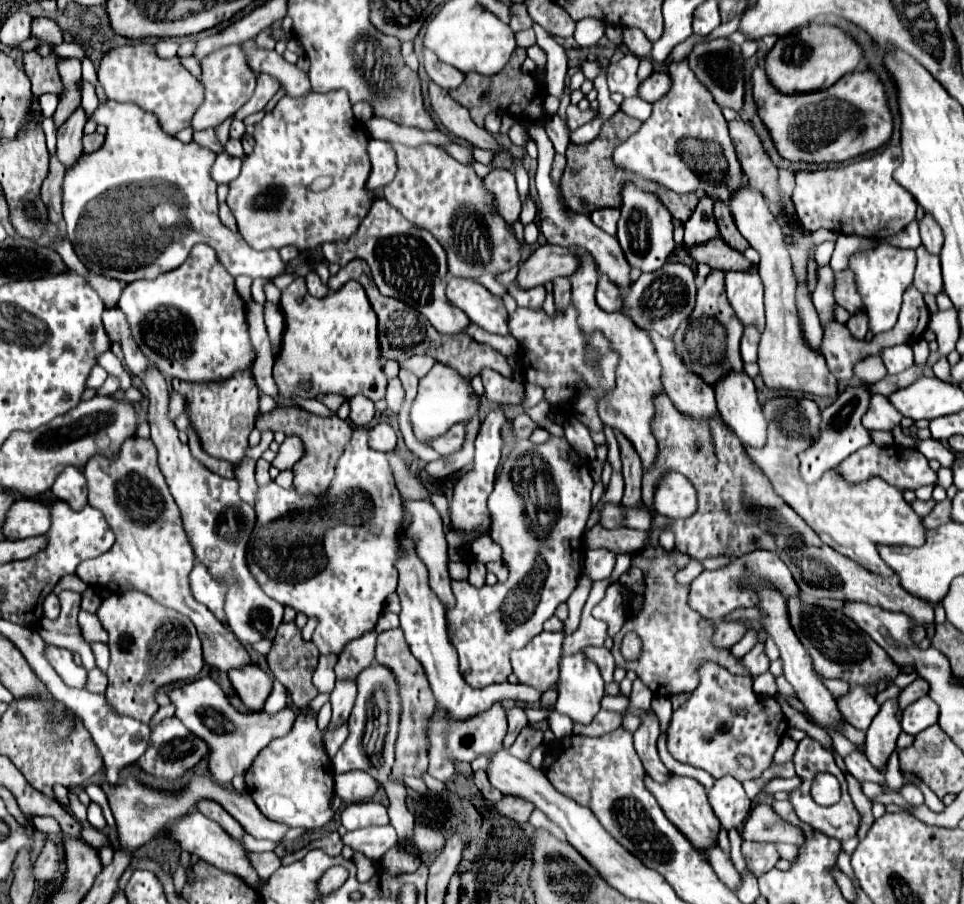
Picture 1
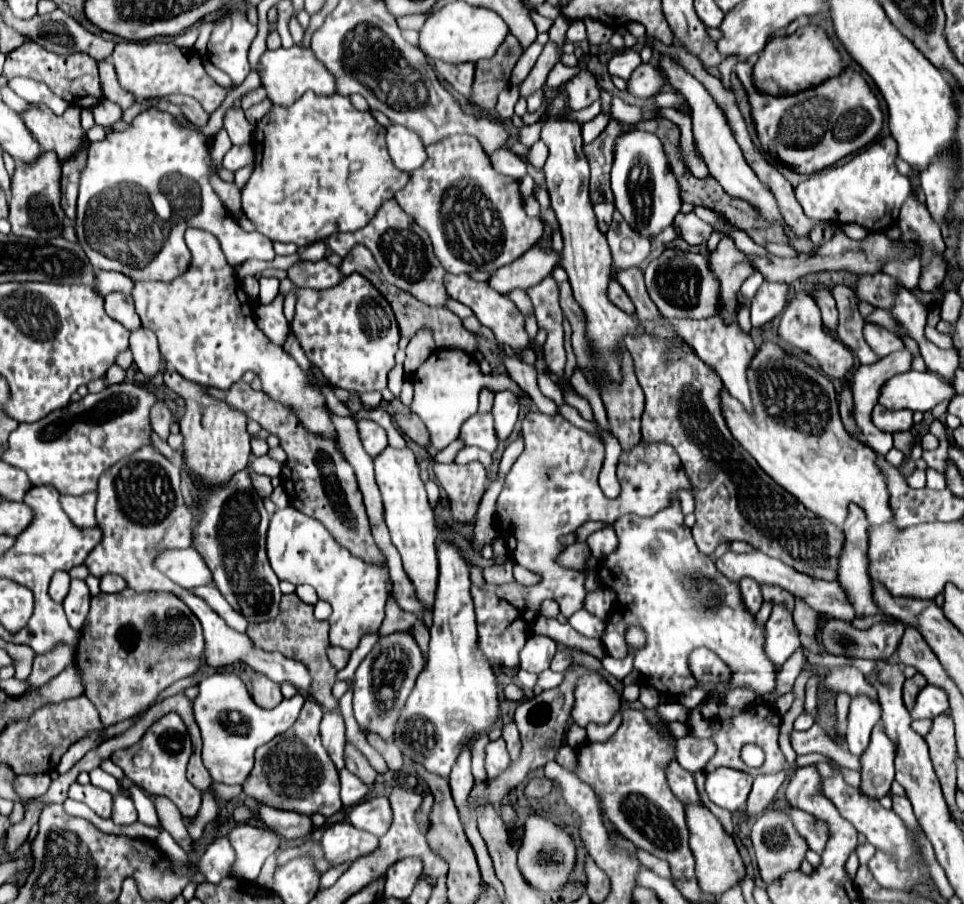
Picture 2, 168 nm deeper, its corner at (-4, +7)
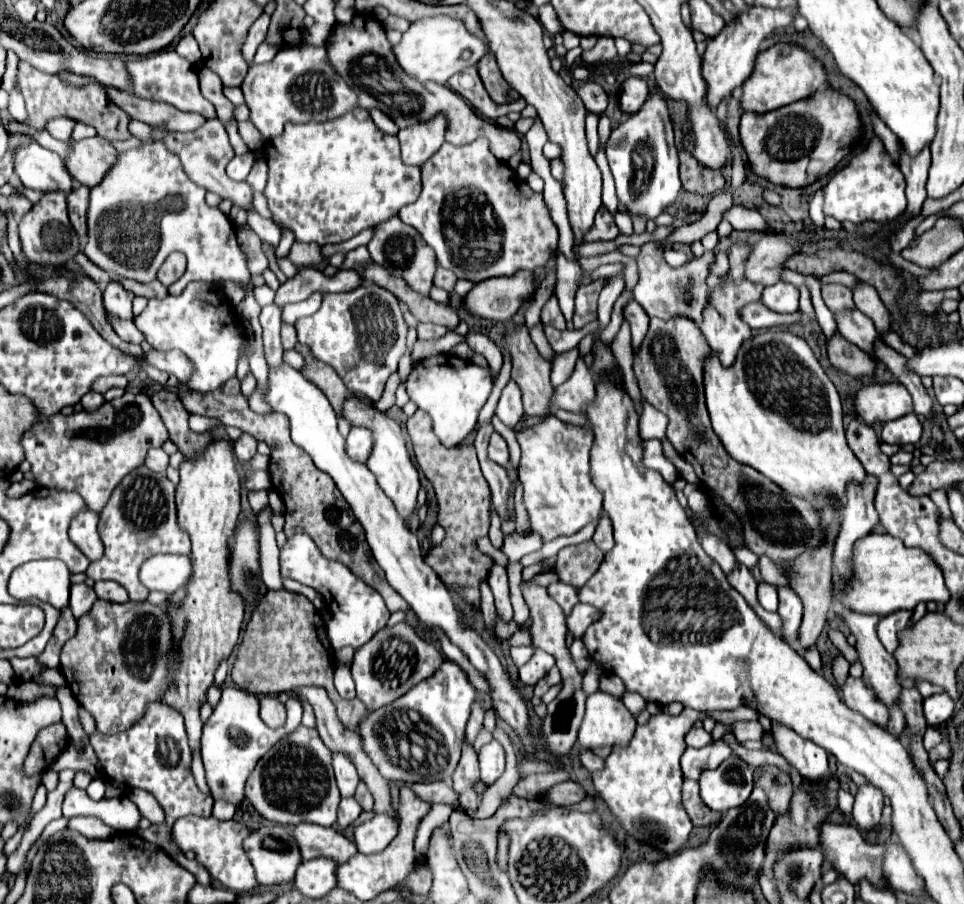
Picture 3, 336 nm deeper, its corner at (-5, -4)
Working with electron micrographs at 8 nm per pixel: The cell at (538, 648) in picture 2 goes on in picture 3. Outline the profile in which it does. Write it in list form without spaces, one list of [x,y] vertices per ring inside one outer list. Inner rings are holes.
[[[536,650],[534,656],[520,668],[520,680],[522,680],[524,684],[534,686],[554,664],[556,664],[556,660],[554,660],[548,652]]]

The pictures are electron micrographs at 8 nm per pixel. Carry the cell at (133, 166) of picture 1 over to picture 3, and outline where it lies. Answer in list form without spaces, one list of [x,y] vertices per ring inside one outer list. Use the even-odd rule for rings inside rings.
[[[148,142],[140,144],[138,148],[118,152],[118,158],[106,172],[104,180],[96,188],[90,188],[88,244],[84,254],[106,272],[116,272],[122,278],[148,284],[156,278],[158,268],[170,252],[182,252],[188,258],[188,270],[174,284],[176,294],[180,294],[188,282],[194,280],[234,280],[242,285],[248,283],[248,293],[235,307],[235,312],[254,348],[250,368],[258,380],[258,388],[250,396],[250,408],[254,412],[268,414],[272,410],[262,398],[268,366],[262,352],[262,328],[259,322],[261,307],[254,298],[254,287],[249,285],[248,254],[240,248],[236,240],[236,228],[230,224],[230,218],[220,208],[210,208],[204,202],[204,196],[206,190],[188,178],[180,158],[174,152],[168,152],[162,142]]]

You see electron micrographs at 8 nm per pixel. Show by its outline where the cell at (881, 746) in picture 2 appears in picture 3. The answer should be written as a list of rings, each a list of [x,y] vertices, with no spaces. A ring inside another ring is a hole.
[[[868,782],[858,786],[852,816],[860,828],[878,826],[882,818],[882,808],[884,808],[884,792],[880,792],[880,788]]]

